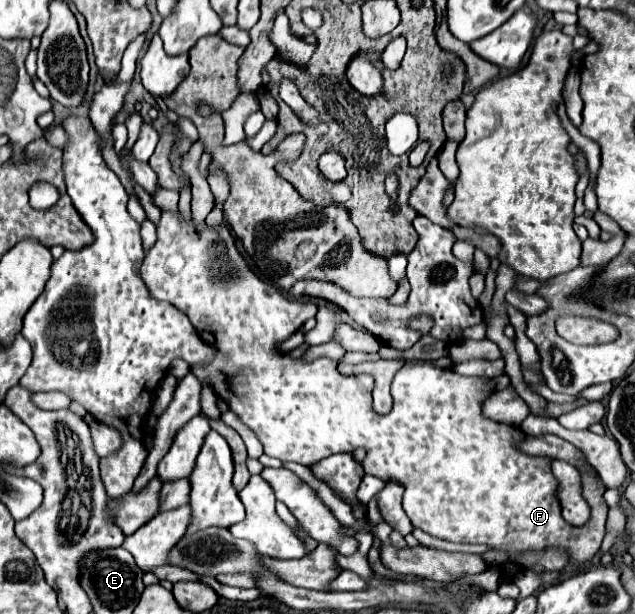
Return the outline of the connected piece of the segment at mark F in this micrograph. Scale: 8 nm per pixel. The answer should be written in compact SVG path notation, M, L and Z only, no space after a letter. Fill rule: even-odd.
M165 212L161 216L161 222L157 224L157 242L155 246L147 252L145 260L143 260L143 266L141 266L141 278L143 282L147 284L147 288L151 290L151 296L157 298L157 300L167 300L171 302L173 306L177 306L181 312L185 312L191 320L191 324L195 326L197 334L201 336L201 340L209 346L213 346L217 350L217 356L215 360L209 364L209 366L193 366L191 370L197 374L197 378L203 382L203 384L209 384L217 396L221 396L229 408L259 436L261 444L265 446L265 454L267 456L273 456L273 458L279 458L281 462L299 462L299 464L305 464L305 466L311 466L331 454L339 454L339 452L347 452L347 450L355 450L355 448L365 448L367 450L367 456L363 460L363 470L365 474L371 474L371 476L377 476L381 478L383 482L395 482L395 484L401 484L405 488L405 514L409 516L411 524L415 528L421 528L423 532L435 536L435 538L441 538L441 540L451 540L451 542L471 542L471 544L489 544L497 550L507 550L507 552L527 552L527 550L541 550L545 546L563 546L571 552L571 562L587 562L591 560L597 552L599 552L599 546L601 546L601 540L603 540L603 534L605 534L605 520L607 520L607 506L603 502L603 492L605 492L605 486L603 482L599 480L599 476L593 472L593 470L581 470L582 480L582 495L591 506L591 520L587 522L587 526L581 526L581 528L575 528L571 524L567 524L561 516L561 506L559 506L559 500L557 500L557 480L555 476L551 474L551 462L553 458L547 458L547 456L529 456L525 452L521 452L517 446L519 442L525 440L525 432L519 430L517 426L511 426L511 424L503 424L503 422L495 422L495 420L489 420L489 418L483 418L483 402L491 396L489 388L487 388L487 382L489 378L475 378L475 376L461 376L457 374L453 368L445 370L445 368L439 368L435 366L433 362L407 362L405 368L399 370L391 384L391 395L393 398L393 410L385 416L379 416L375 414L373 410L373 400L371 400L371 388L369 386L363 386L361 382L361 376L341 376L335 368L335 360L329 360L329 358L319 358L315 362L301 362L301 360L293 360L289 358L287 354L281 354L277 348L277 344L285 342L293 332L297 332L309 318L315 316L315 304L311 302L299 302L299 300L291 300L287 298L285 294L281 294L275 286L259 280L247 266L245 258L239 254L237 246L235 246L235 238L233 234L229 232L227 226L219 228L219 230L211 230L209 226L197 234L195 232L195 226L193 222L181 222L179 214L171 214L171 212ZM229 342L233 344L241 344L241 346L247 346L247 350L229 350Z

